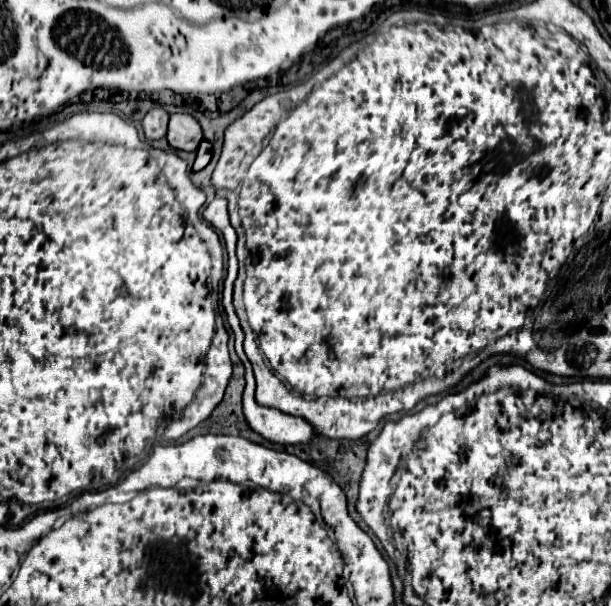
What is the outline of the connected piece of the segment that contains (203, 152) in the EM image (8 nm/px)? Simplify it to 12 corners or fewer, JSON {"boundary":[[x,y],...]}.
{"boundary":[[208,141],[200,143],[196,151],[194,171],[200,171],[210,163]]}

